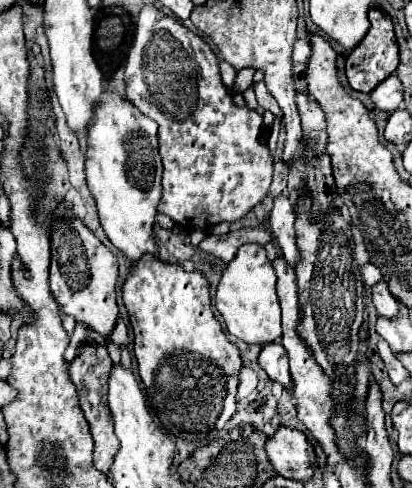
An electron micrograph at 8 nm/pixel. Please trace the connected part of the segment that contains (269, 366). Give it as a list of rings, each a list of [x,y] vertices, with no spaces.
[[[266,343],[262,345],[262,351],[258,355],[260,367],[268,373],[272,381],[282,383],[284,387],[290,385],[290,373],[288,373],[288,357],[280,343]]]

